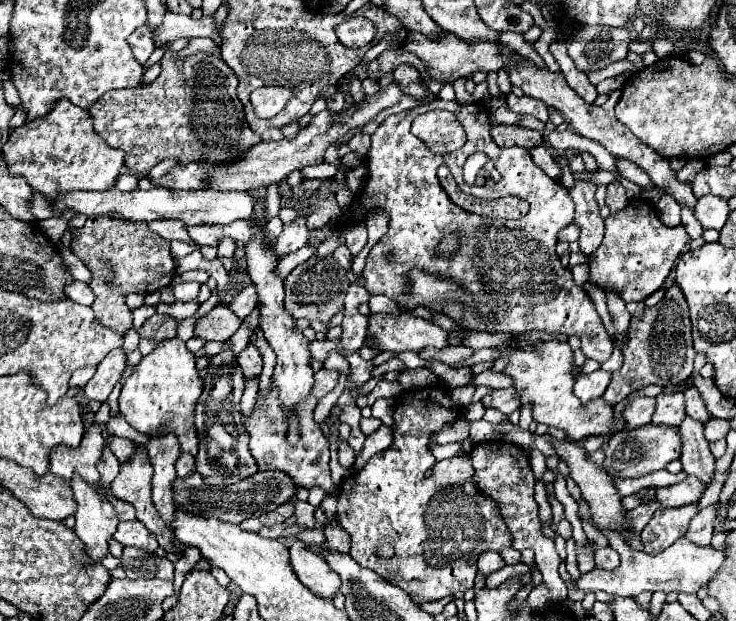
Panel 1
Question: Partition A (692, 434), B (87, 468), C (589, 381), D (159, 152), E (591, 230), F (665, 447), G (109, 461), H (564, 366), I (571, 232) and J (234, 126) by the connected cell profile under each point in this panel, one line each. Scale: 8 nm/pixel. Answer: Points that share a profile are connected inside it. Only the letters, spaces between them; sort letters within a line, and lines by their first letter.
A
B
C
D J
E
F
G
H
I

